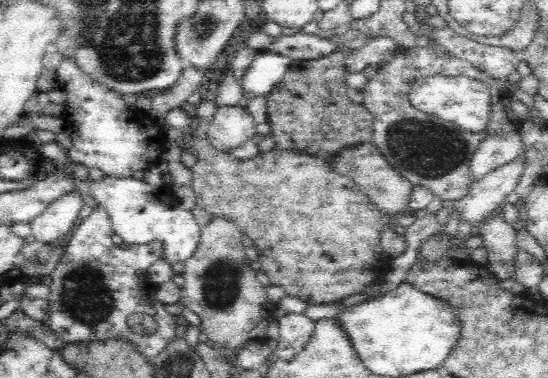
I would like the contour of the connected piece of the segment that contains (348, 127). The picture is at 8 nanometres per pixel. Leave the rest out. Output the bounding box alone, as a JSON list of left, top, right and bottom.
[264,50,373,162]

